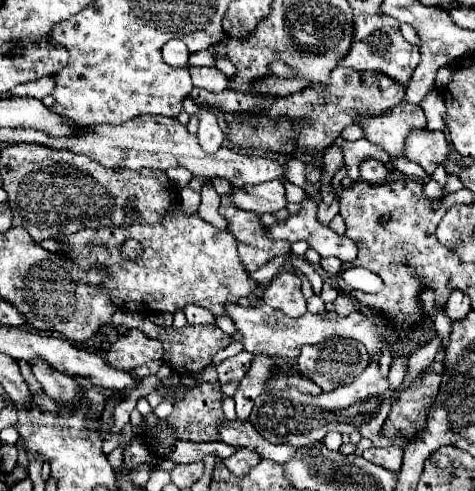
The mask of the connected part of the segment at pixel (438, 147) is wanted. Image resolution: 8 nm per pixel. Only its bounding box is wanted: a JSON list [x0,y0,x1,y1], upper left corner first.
[406,131,450,175]

